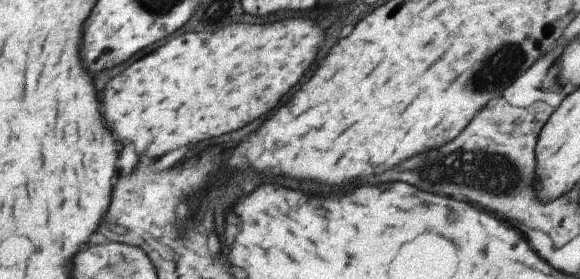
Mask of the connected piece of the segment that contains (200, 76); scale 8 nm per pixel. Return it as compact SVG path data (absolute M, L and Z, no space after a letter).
M289 16L285 20L273 20L273 22L259 22L259 24L231 24L219 32L187 32L183 36L171 38L167 44L157 48L157 54L147 54L141 60L135 60L125 72L121 72L119 76L115 76L107 86L105 86L105 102L103 102L103 116L107 118L113 134L117 134L119 140L129 140L135 144L137 154L145 154L149 158L153 156L163 156L171 150L177 150L183 144L189 142L203 142L209 140L209 136L221 136L233 130L239 130L243 126L247 126L249 122L253 122L255 118L261 118L265 114L269 114L279 102L281 98L299 82L299 78L305 74L305 70L309 70L309 66L315 62L315 52L319 50L319 46L323 44L323 34L325 30L313 22L311 18L303 18L303 16Z

